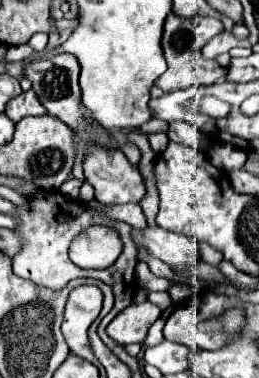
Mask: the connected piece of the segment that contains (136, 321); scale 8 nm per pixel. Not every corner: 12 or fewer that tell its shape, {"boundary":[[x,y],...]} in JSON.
{"boundary":[[131,304],[113,318],[107,334],[121,346],[143,344],[161,310]]}

